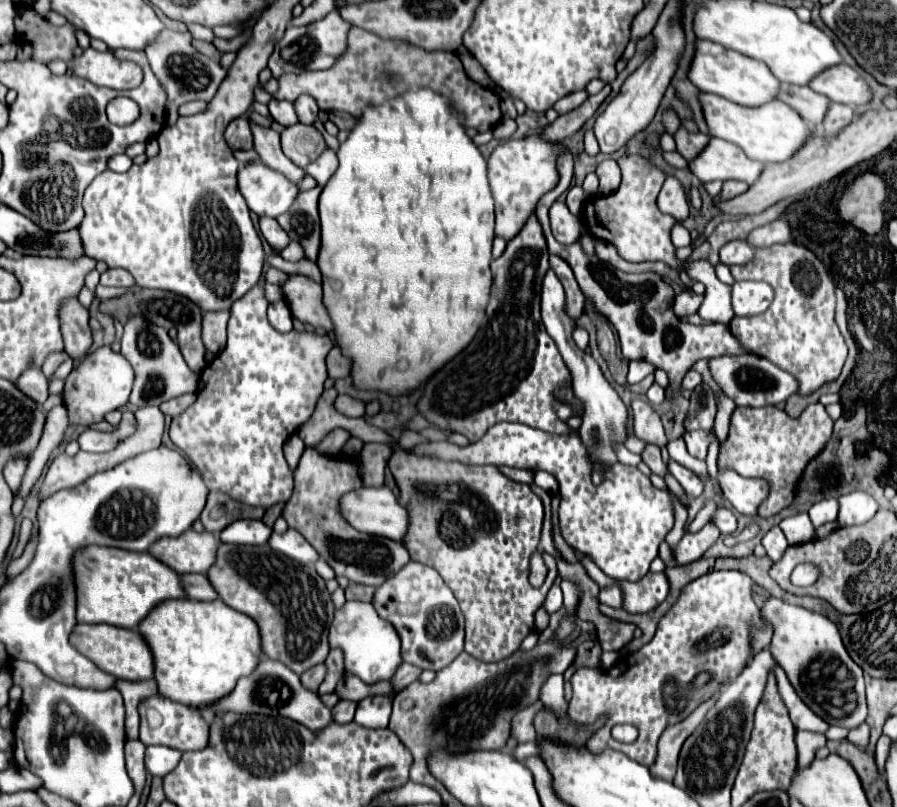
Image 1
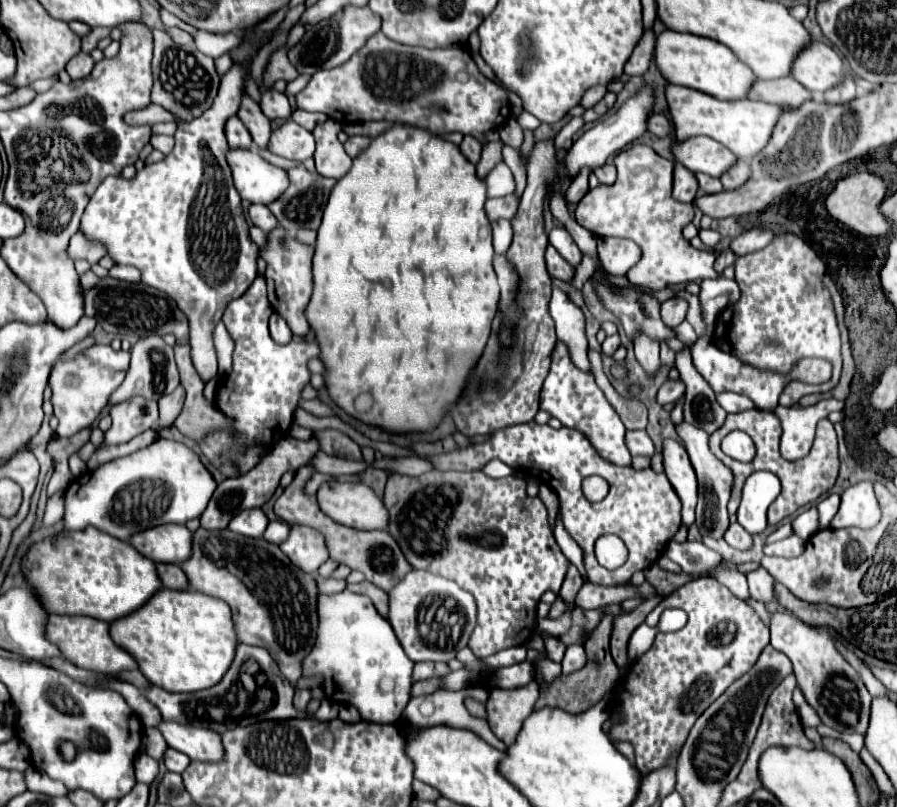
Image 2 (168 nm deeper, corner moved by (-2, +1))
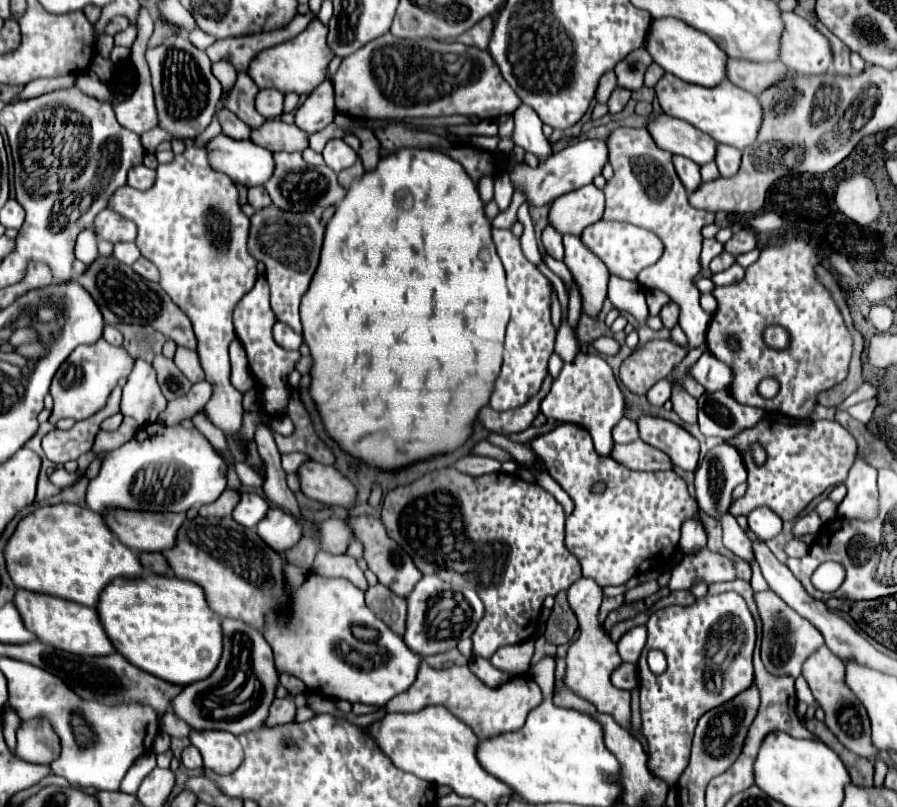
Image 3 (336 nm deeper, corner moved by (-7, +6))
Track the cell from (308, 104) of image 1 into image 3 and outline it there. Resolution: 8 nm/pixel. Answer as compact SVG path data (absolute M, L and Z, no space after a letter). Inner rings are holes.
M326 80L316 88L306 102L296 110L296 126L306 134L326 128L334 120L334 88Z

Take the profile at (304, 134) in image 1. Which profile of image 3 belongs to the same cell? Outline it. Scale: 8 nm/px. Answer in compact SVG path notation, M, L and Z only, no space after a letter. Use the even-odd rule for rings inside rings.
M266 120L262 126L252 128L250 140L270 152L294 152L308 148L308 134L298 130L296 124L284 124L282 120Z

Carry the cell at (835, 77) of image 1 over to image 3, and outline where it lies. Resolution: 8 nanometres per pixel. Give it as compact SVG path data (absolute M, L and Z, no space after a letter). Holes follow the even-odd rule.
M782 12L784 32L780 42L780 60L798 74L824 74L832 66L832 50L828 40L804 18L794 12Z

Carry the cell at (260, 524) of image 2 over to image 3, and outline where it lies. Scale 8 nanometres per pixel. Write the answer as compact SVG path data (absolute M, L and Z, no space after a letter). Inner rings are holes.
M242 492L240 502L234 508L234 520L246 528L254 528L258 520L266 516L266 512L268 512L268 502L262 496Z

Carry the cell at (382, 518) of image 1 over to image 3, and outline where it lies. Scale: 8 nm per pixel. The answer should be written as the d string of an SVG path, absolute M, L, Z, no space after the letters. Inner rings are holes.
M304 462L298 468L300 490L306 498L332 506L350 506L356 500L356 488L334 466Z

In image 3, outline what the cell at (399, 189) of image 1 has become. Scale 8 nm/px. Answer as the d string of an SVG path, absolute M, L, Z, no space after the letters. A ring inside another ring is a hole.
M406 148L382 158L376 170L354 180L326 226L320 264L312 278L310 290L306 290L302 296L300 306L302 338L312 356L310 396L318 408L328 436L340 446L340 450L380 472L398 472L416 462L454 452L470 438L478 412L490 402L494 382L502 366L504 332L510 318L510 308L504 268L490 238L490 220L484 216L484 204L478 196L478 188L474 186L472 178L466 178L466 172L462 166L458 166L458 162L452 162L452 158L446 158L446 154L432 150ZM482 252L488 252L488 260L480 258Z

